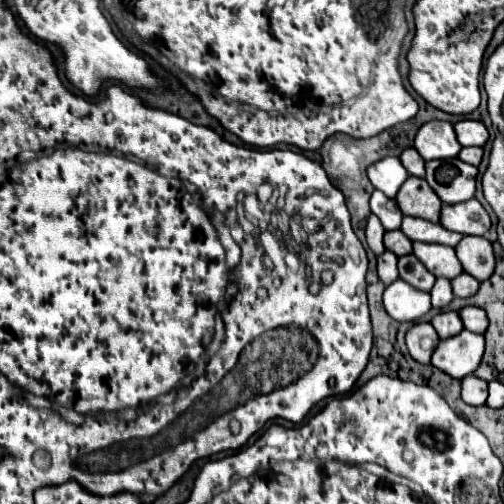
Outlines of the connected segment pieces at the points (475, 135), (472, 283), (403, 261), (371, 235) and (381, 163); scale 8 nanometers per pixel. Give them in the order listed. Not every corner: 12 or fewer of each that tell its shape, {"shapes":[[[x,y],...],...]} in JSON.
{"shapes":[[[460,120],[454,130],[462,146],[484,146],[480,120]],[[462,272],[452,284],[454,296],[468,298],[476,294],[480,282]],[[414,254],[398,258],[398,272],[410,286],[430,292],[434,276]],[[374,214],[366,224],[366,244],[376,256],[384,252],[384,226]],[[388,156],[368,166],[374,188],[394,198],[408,178],[398,158]]]}

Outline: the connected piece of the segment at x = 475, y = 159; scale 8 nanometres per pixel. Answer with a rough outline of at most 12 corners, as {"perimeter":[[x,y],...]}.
{"perimeter":[[462,148],[458,158],[478,166],[482,148]]}

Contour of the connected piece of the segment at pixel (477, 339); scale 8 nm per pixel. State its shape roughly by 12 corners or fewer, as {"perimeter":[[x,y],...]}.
{"perimeter":[[462,330],[440,340],[432,366],[464,378],[484,354],[484,336]]}

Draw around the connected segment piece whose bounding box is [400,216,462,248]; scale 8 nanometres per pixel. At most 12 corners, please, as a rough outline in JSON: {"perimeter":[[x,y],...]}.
{"perimeter":[[404,216],[400,230],[412,242],[456,246],[462,238],[440,224]]}

